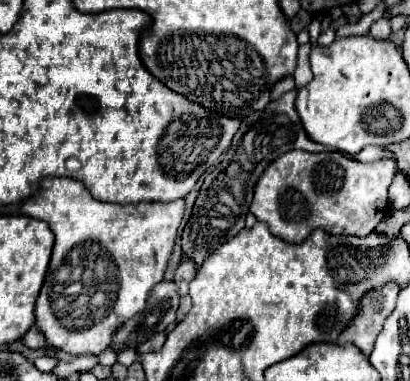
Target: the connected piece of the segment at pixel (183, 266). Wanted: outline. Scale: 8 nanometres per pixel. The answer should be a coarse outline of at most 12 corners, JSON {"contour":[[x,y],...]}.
{"contour":[[183,260],[175,270],[173,280],[177,292],[187,294],[189,282],[197,268],[191,260]]}

